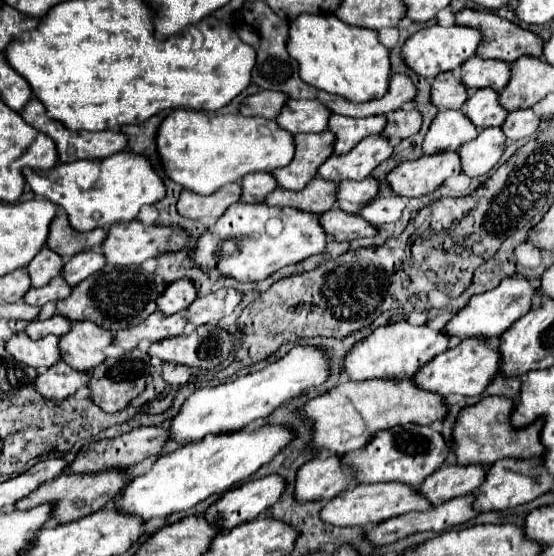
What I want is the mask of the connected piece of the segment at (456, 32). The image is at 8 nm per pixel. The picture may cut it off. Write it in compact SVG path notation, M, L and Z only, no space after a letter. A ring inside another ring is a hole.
M434 24L434 26L426 26L420 32L416 32L414 36L410 36L402 44L400 56L402 56L404 64L410 70L414 70L418 76L432 80L432 78L436 78L442 72L460 68L460 64L464 64L464 60L474 56L476 48L480 44L480 38L482 38L482 34L478 30L474 30L474 28L466 28L466 26L444 28L444 26Z

